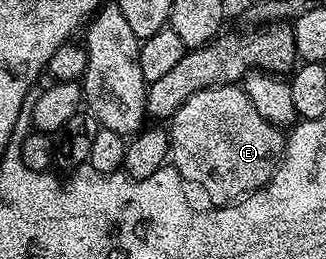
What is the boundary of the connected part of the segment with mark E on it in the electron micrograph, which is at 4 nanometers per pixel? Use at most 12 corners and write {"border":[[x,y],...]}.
{"border":[[237,84],[195,92],[168,123],[171,165],[219,201],[285,156],[282,127]]}

